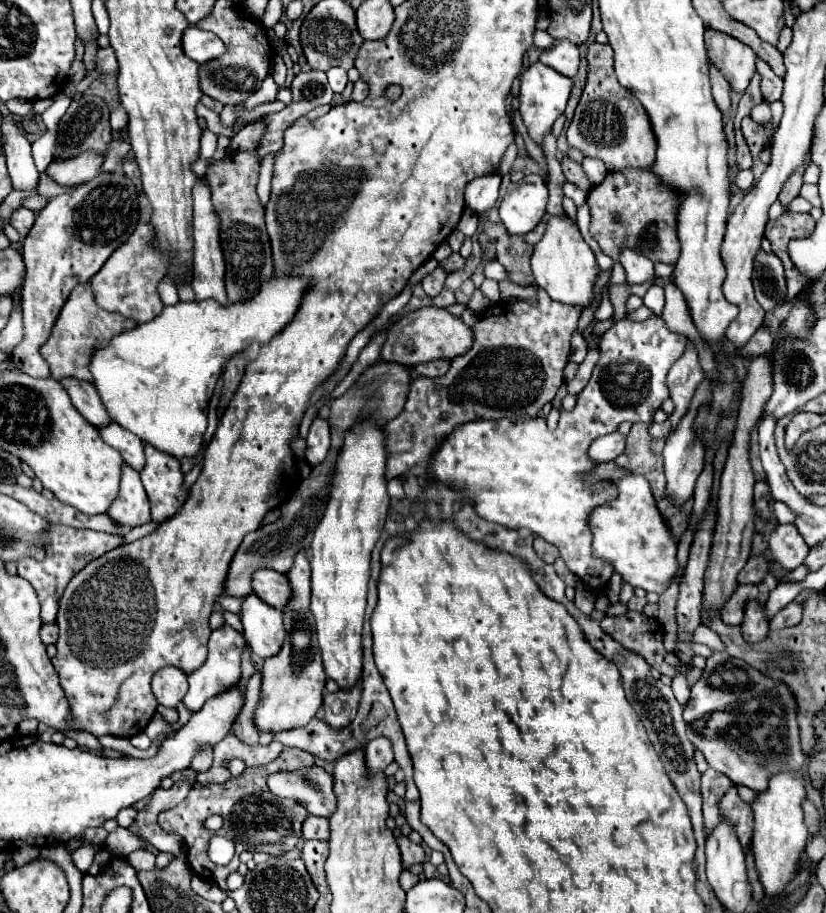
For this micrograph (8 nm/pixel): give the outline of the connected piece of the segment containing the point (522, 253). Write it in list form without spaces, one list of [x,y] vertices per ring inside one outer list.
[[[500,235],[496,243],[498,261],[504,265],[508,273],[508,281],[516,285],[532,285],[532,271],[530,271],[530,257],[532,245],[524,243],[522,237]]]

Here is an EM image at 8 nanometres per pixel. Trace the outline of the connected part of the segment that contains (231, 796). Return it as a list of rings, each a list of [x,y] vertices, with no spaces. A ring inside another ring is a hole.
[[[286,747],[282,751],[282,755],[276,761],[272,761],[270,765],[250,767],[240,777],[230,777],[224,785],[194,785],[182,803],[178,803],[170,811],[160,813],[158,823],[164,831],[178,833],[182,837],[184,849],[186,849],[186,859],[194,871],[194,875],[204,877],[226,891],[226,877],[232,871],[236,871],[238,855],[242,851],[252,851],[252,853],[260,851],[260,853],[268,853],[268,855],[278,857],[278,855],[284,855],[286,851],[296,847],[296,843],[302,835],[300,829],[302,829],[304,819],[308,817],[308,811],[298,801],[280,799],[280,797],[272,795],[266,785],[266,777],[276,771],[300,771],[300,769],[306,769],[312,765],[314,765],[314,757],[310,753]],[[210,815],[220,815],[224,819],[222,837],[232,839],[232,843],[236,845],[236,857],[228,867],[214,865],[206,857],[210,831],[204,827],[204,821]]]

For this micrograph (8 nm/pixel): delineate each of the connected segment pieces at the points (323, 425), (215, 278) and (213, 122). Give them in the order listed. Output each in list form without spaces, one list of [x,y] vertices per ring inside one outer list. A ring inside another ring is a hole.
[[[322,417],[314,419],[306,443],[308,443],[308,447],[306,447],[308,465],[314,467],[314,465],[322,463],[330,449],[330,425],[326,419],[322,419]]]
[[[200,181],[196,189],[192,189],[194,195],[194,281],[192,289],[196,293],[196,301],[202,299],[216,299],[218,303],[226,305],[226,289],[224,289],[224,255],[220,249],[220,221],[216,221],[216,211],[212,205],[212,191],[206,181]]]
[[[200,103],[200,105],[196,105],[196,113],[198,113],[198,115],[202,115],[202,119],[208,123],[208,129],[210,129],[212,133],[216,133],[216,135],[224,135],[224,137],[232,137],[232,135],[234,135],[234,129],[232,129],[232,127],[222,125],[220,115],[218,115],[218,113],[214,113],[214,111],[210,111],[210,109],[208,109],[208,107],[204,107],[202,103]]]

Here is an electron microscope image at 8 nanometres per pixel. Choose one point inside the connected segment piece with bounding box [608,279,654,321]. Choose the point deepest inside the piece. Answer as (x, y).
(619, 292)

